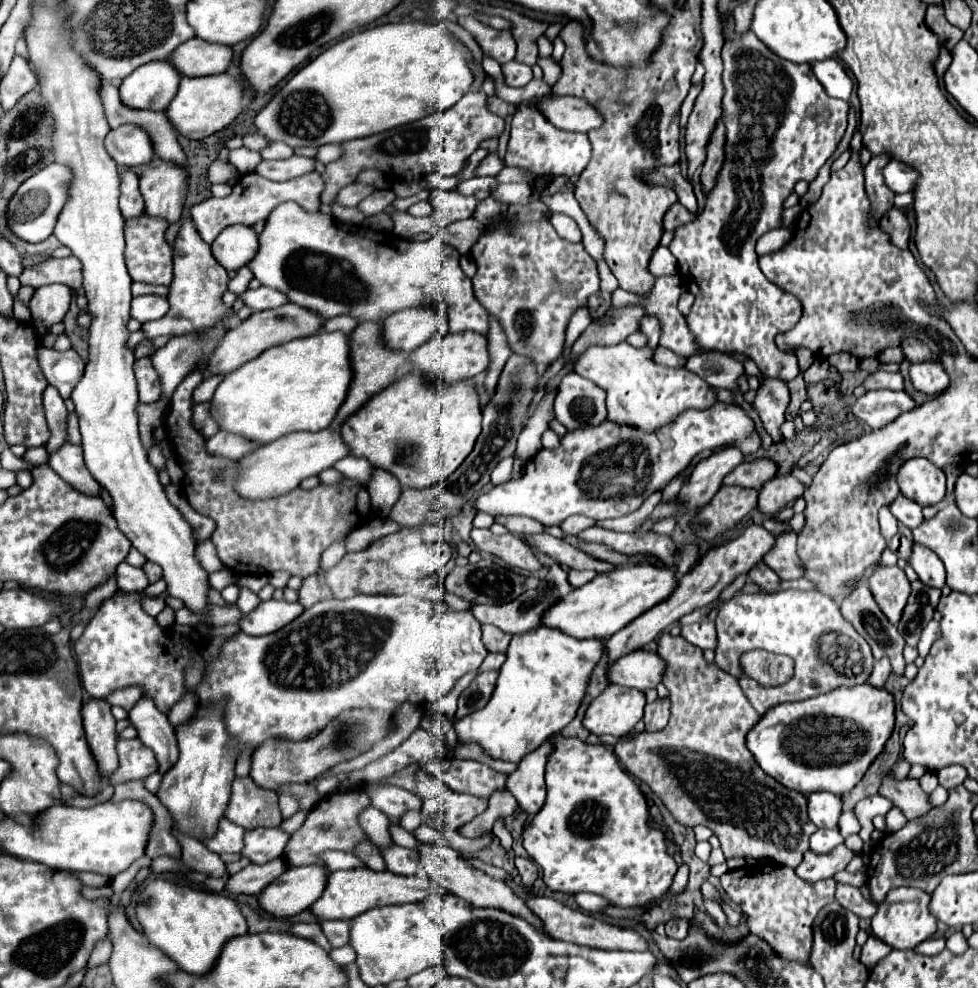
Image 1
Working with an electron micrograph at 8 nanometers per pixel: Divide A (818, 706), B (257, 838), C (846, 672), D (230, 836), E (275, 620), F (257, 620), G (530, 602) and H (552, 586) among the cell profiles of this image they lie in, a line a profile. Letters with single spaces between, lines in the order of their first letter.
A
B
C
D
E F
G H

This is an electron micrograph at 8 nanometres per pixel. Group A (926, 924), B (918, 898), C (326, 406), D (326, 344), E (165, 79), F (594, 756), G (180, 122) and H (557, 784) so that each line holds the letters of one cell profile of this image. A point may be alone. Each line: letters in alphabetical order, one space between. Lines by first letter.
A B
C D
E
F H
G

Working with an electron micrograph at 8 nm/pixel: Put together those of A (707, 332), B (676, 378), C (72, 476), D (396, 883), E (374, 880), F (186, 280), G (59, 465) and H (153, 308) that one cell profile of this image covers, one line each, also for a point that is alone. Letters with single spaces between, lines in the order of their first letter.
A
B
C G
D E
F
H

